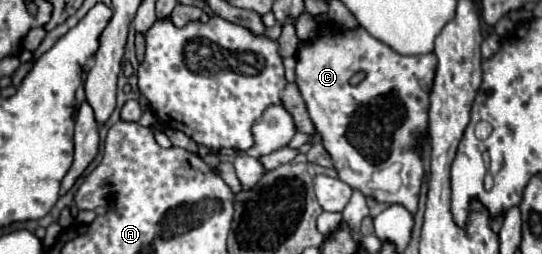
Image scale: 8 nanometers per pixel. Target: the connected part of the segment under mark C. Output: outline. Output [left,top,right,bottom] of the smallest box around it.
[297,24,437,216]

